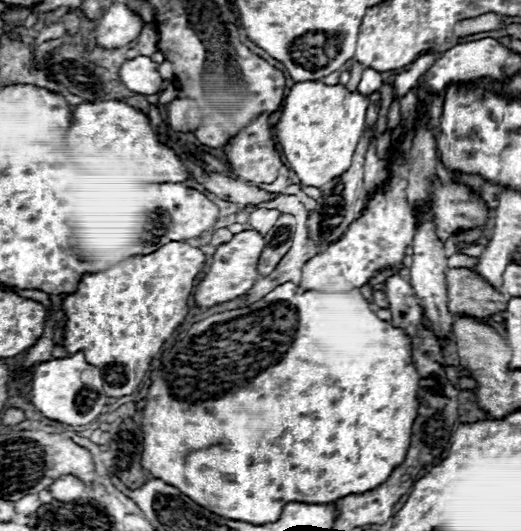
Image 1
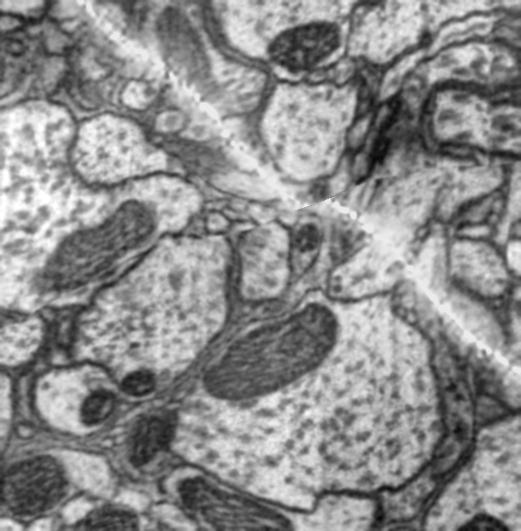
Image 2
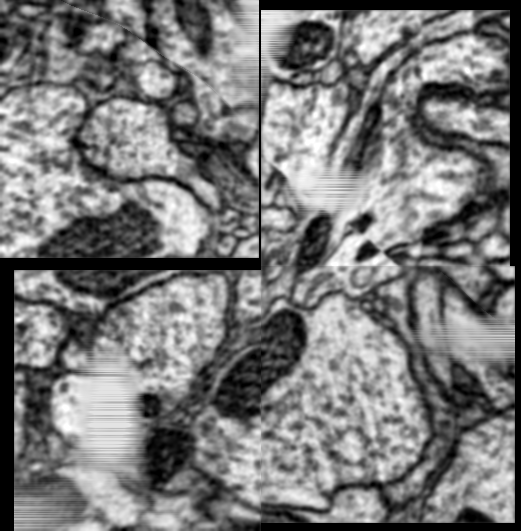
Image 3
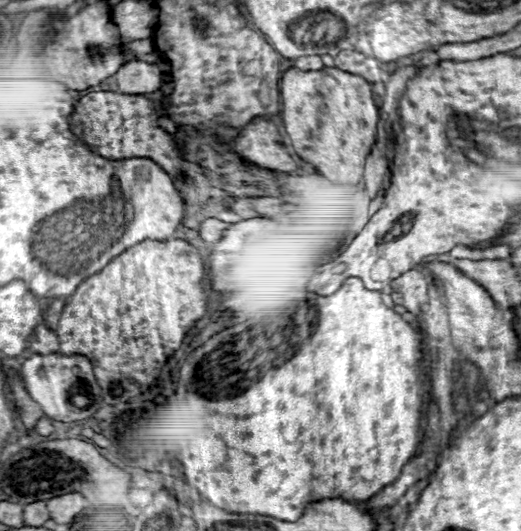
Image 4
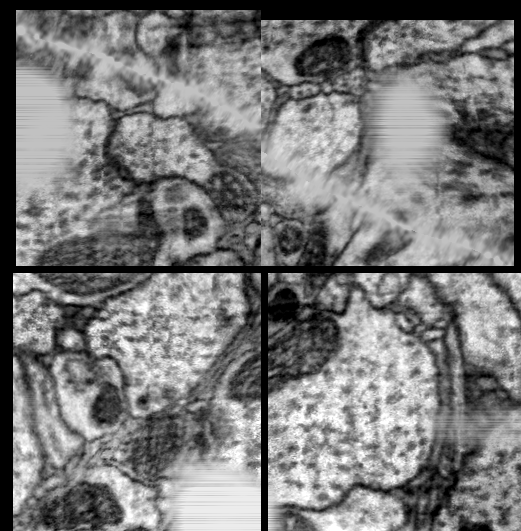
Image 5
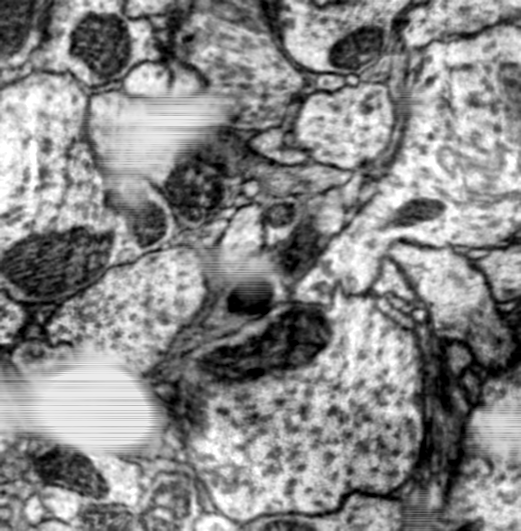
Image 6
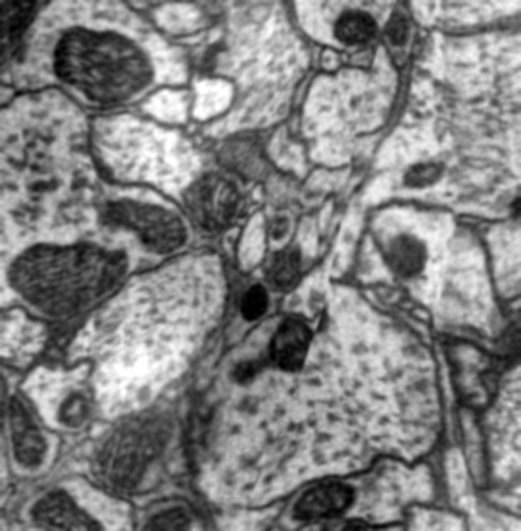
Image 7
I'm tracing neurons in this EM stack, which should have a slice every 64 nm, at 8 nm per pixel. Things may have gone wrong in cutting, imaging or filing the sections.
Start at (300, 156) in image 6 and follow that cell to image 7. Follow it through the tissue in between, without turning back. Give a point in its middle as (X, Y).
(289, 155)

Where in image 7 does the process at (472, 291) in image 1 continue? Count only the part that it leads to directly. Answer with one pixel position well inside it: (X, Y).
(520, 256)

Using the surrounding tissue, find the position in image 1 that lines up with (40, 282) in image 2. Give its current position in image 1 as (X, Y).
(57, 261)

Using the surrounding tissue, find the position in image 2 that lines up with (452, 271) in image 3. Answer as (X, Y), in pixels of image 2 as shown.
(478, 268)

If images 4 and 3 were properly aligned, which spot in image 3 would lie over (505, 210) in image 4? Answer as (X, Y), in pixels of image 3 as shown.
(479, 185)

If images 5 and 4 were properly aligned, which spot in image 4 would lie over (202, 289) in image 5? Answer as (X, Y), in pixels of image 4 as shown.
(161, 277)

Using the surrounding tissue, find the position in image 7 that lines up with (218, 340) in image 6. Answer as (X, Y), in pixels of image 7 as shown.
(234, 341)

